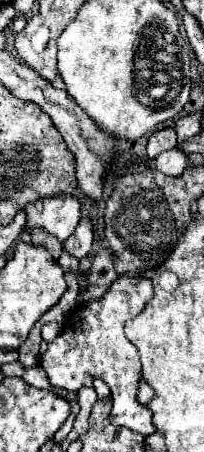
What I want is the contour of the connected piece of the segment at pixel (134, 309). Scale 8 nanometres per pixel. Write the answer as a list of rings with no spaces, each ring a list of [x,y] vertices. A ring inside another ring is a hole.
[[[123,275],[109,285],[105,295],[95,301],[79,305],[67,318],[64,330],[49,343],[49,349],[39,357],[39,365],[45,369],[49,383],[61,389],[79,391],[79,387],[93,387],[93,379],[103,379],[111,389],[113,409],[109,421],[119,427],[129,427],[137,433],[151,435],[155,425],[151,421],[151,411],[139,403],[139,355],[135,345],[125,337],[123,325],[143,311],[153,295],[153,283],[147,277]],[[66,331],[66,333],[64,333]]]

